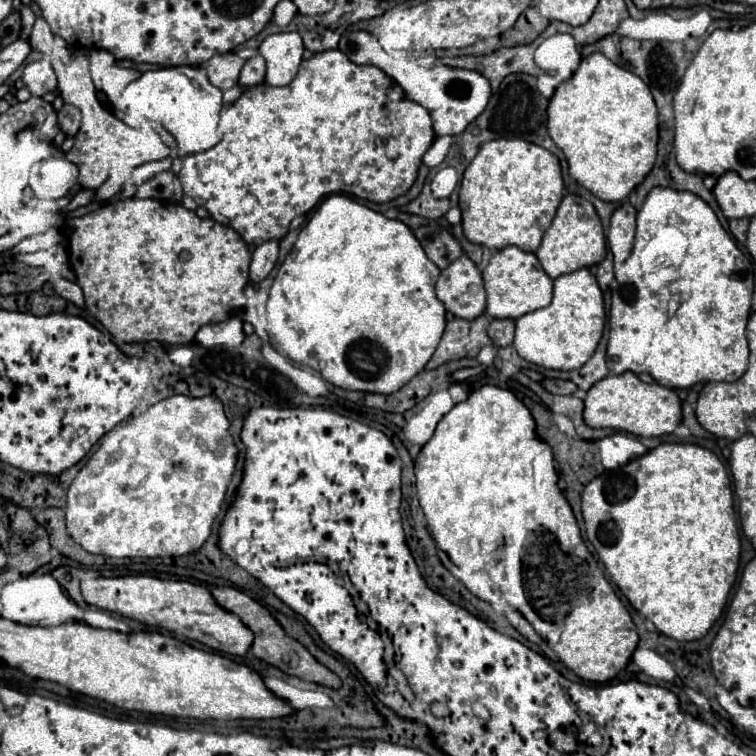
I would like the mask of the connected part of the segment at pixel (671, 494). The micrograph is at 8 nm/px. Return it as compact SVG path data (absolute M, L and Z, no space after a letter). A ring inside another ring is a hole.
M661 443L655 449L647 451L645 455L629 461L627 465L621 465L619 469L613 469L613 471L605 471L599 477L595 477L591 483L587 483L583 489L583 519L585 519L585 527L587 527L587 537L593 543L599 559L607 567L607 573L611 575L615 585L621 589L621 593L627 597L627 601L645 619L649 619L661 633L665 633L667 637L673 637L677 641L693 641L693 639L701 639L715 625L715 621L721 617L721 613L730 599L738 577L741 556L741 539L737 519L735 519L731 481L729 481L725 464L715 453L692 443Z

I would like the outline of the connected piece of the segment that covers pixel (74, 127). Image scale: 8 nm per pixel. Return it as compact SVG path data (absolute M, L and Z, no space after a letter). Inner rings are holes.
M63 105L63 109L59 111L59 129L67 135L67 137L75 137L77 131L81 127L81 113L77 107L73 105Z

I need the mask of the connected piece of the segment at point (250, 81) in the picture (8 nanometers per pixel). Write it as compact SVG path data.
M255 55L251 59L247 59L247 63L241 69L241 77L239 77L239 85L243 87L253 87L263 83L265 79L265 61L261 55Z

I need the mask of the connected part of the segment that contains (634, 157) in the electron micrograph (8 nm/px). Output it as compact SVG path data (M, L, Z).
M603 53L587 55L579 69L563 81L549 101L547 131L569 163L569 175L603 201L621 203L647 177L657 157L657 107L647 83L635 73L615 65Z

